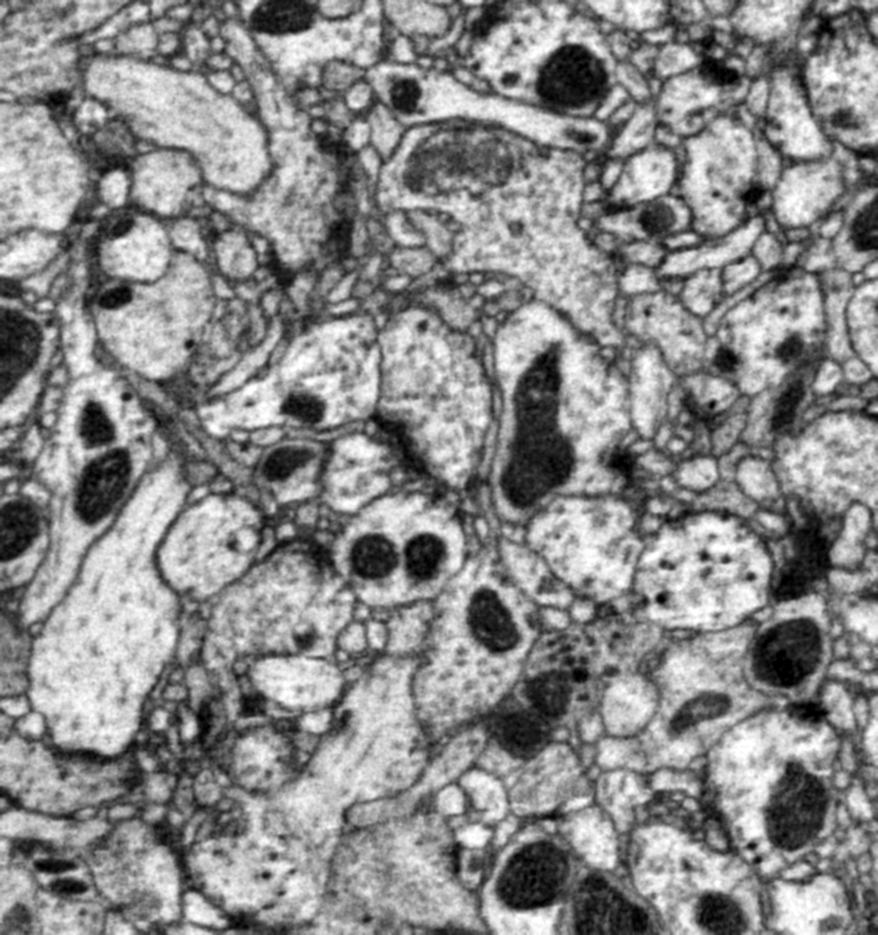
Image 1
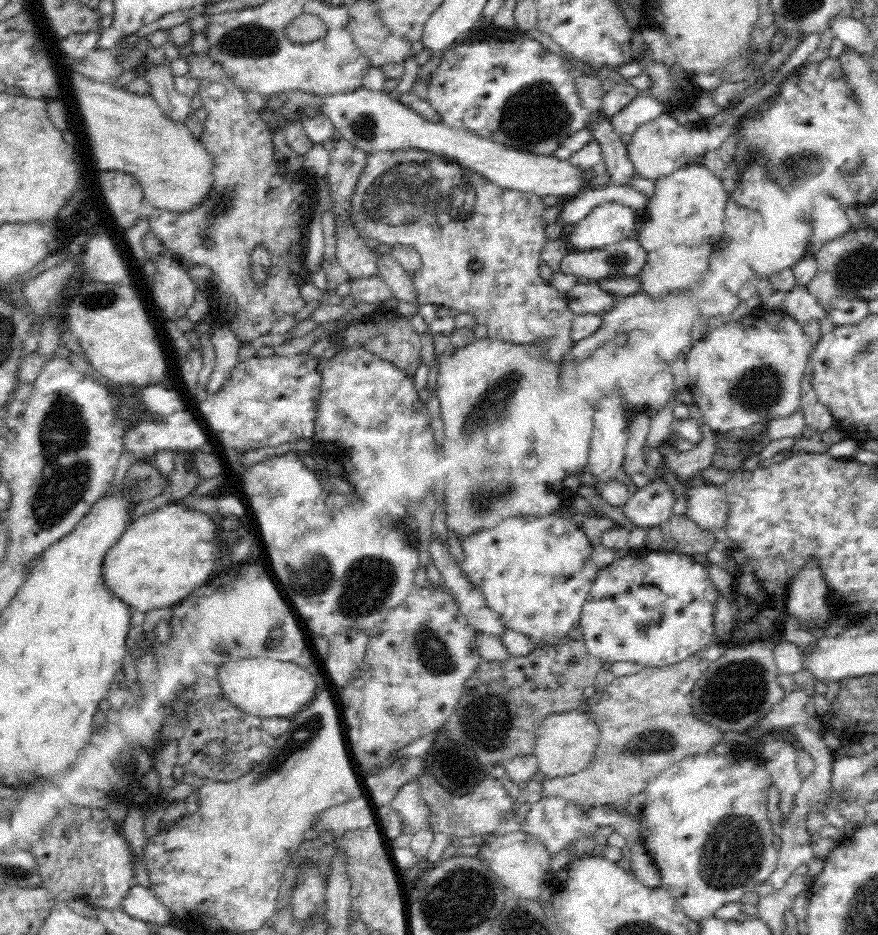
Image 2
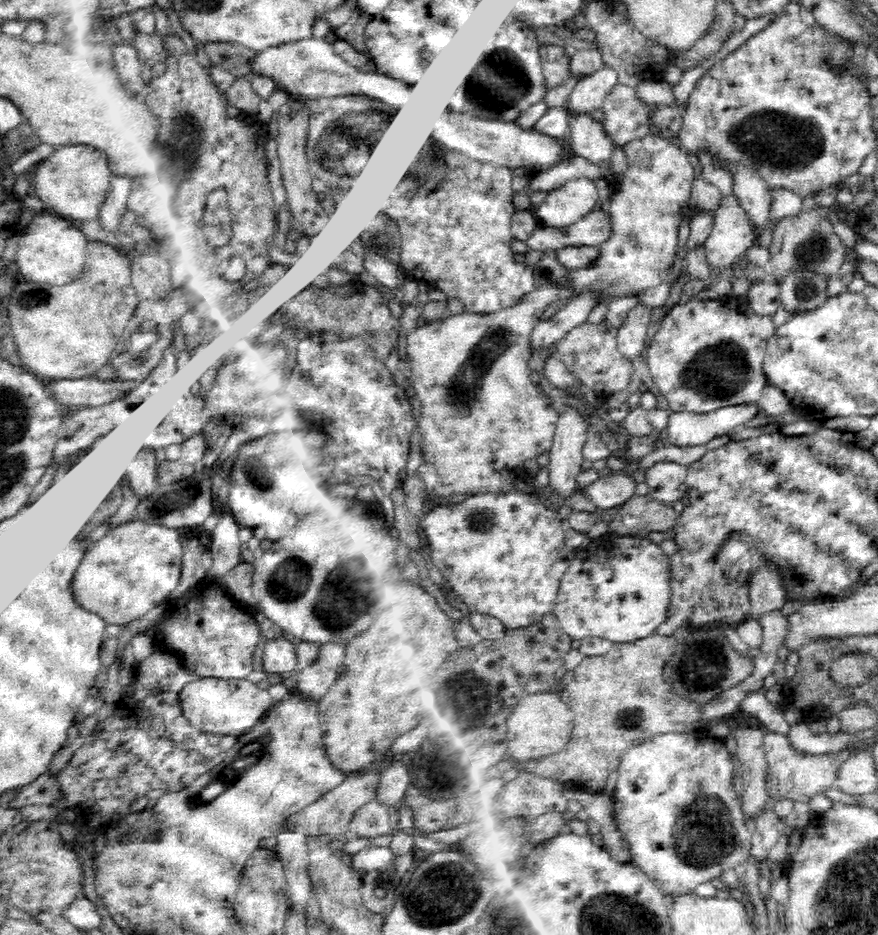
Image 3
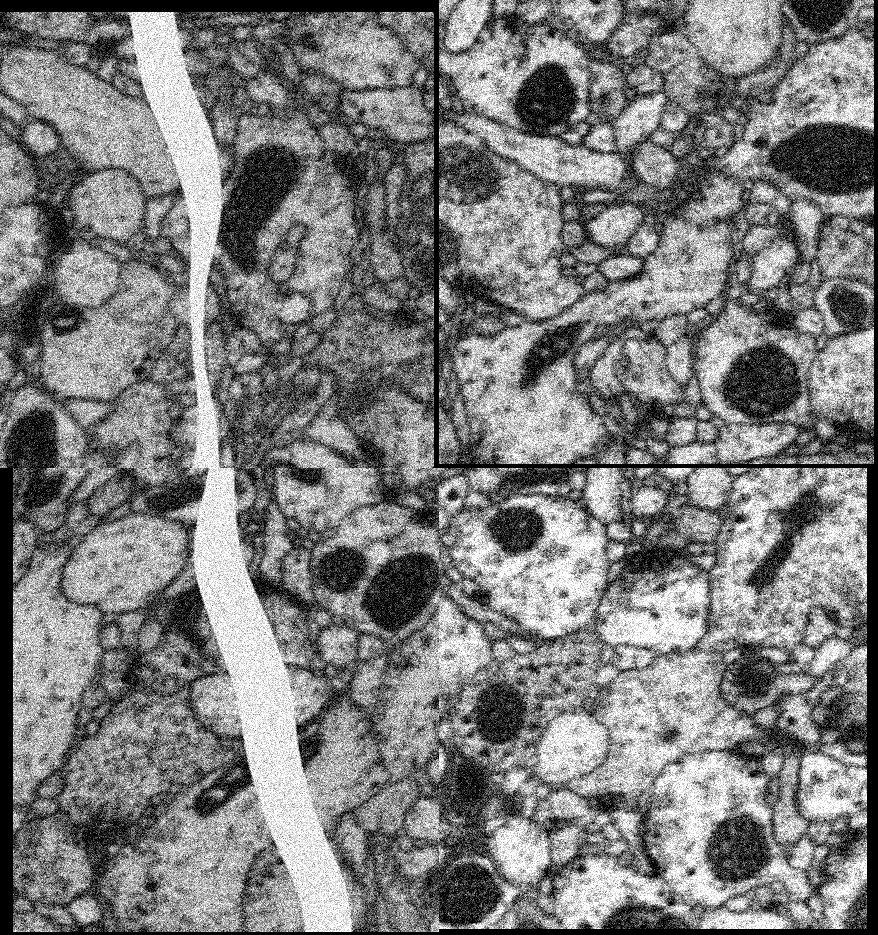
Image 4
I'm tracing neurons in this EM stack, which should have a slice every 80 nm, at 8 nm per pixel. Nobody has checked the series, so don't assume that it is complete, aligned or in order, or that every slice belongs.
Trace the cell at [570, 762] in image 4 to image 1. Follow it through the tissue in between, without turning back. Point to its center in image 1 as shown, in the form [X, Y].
[628, 703]

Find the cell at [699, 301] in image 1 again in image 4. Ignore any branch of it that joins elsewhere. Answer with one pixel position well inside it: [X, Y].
[679, 360]

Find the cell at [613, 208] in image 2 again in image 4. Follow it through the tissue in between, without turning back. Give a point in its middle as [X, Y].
[611, 230]

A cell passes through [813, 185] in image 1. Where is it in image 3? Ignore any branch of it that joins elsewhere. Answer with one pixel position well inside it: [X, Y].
[733, 232]

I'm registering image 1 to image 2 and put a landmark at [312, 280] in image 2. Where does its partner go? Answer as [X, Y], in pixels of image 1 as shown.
[362, 251]

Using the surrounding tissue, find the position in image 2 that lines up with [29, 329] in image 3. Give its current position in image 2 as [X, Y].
[92, 333]

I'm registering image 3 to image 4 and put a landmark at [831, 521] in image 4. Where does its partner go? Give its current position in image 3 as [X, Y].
[780, 504]

